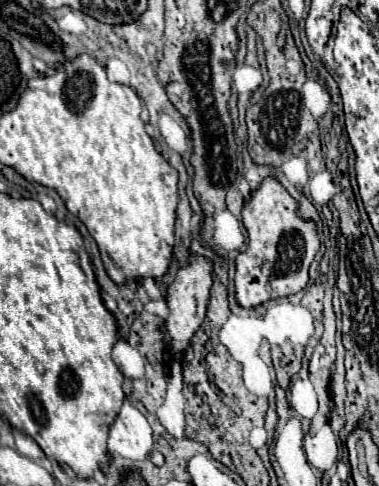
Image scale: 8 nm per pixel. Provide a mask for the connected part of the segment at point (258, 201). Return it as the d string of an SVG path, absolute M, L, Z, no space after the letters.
M266 178L242 210L242 224L248 232L246 248L236 256L236 302L242 308L256 308L268 300L300 292L308 284L308 268L320 240L316 224L298 218L296 200L274 180Z

